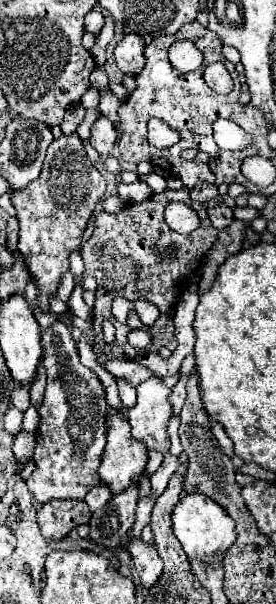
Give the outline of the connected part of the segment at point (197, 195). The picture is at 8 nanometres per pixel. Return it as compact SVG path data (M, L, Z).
M201 184L191 190L191 200L199 202L199 204L203 204L215 196L217 196L217 186L211 186L211 184Z

